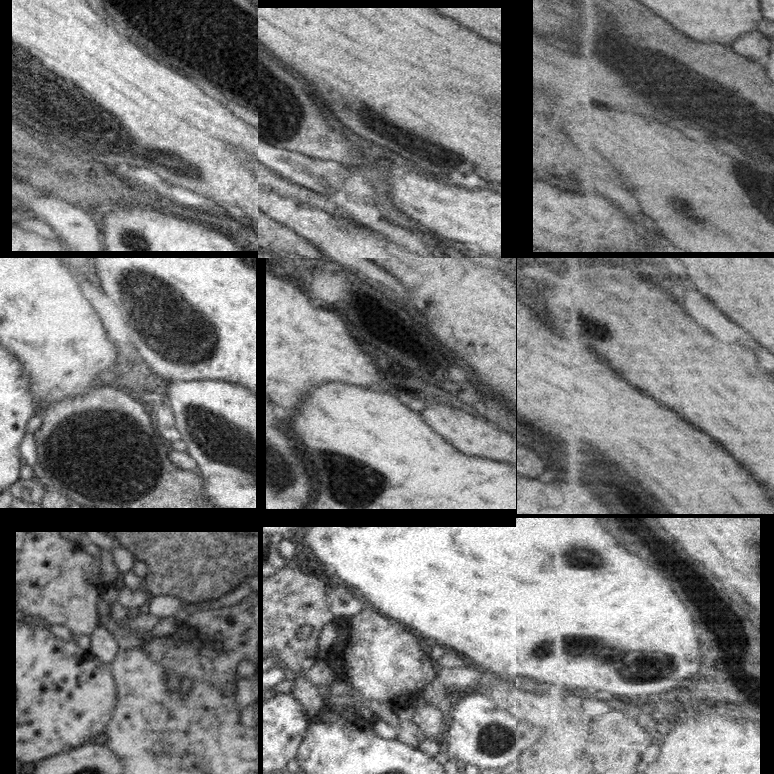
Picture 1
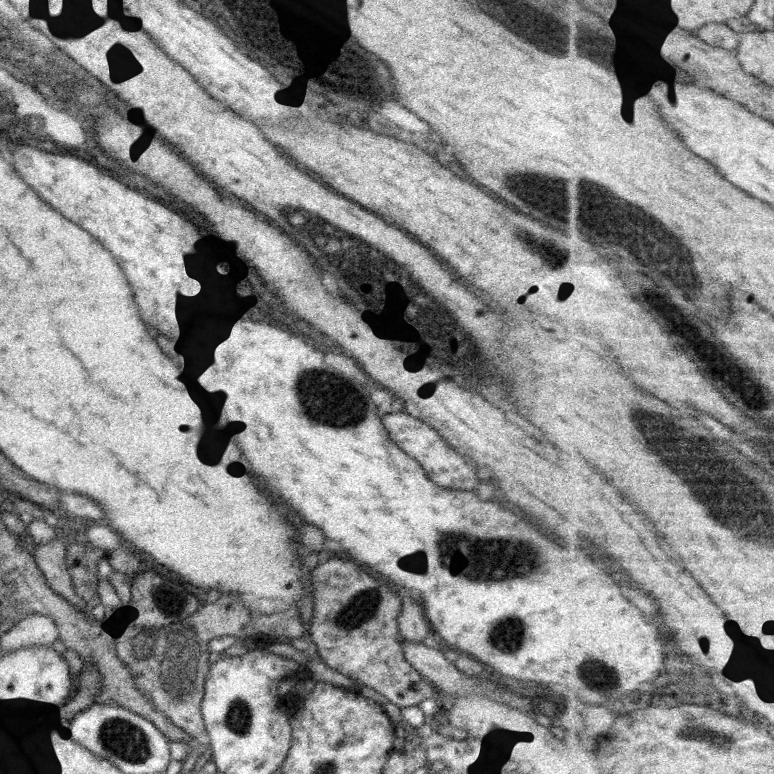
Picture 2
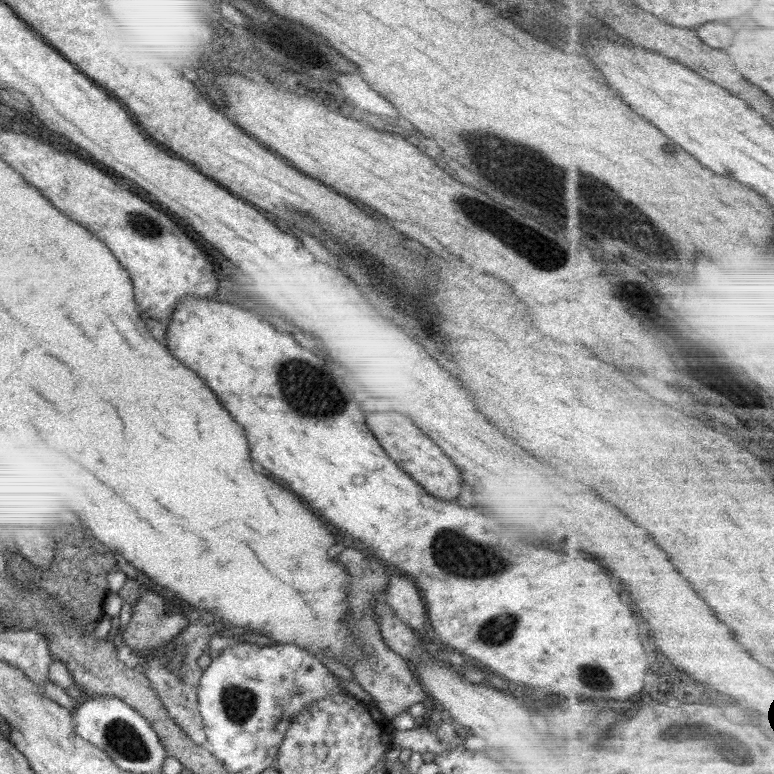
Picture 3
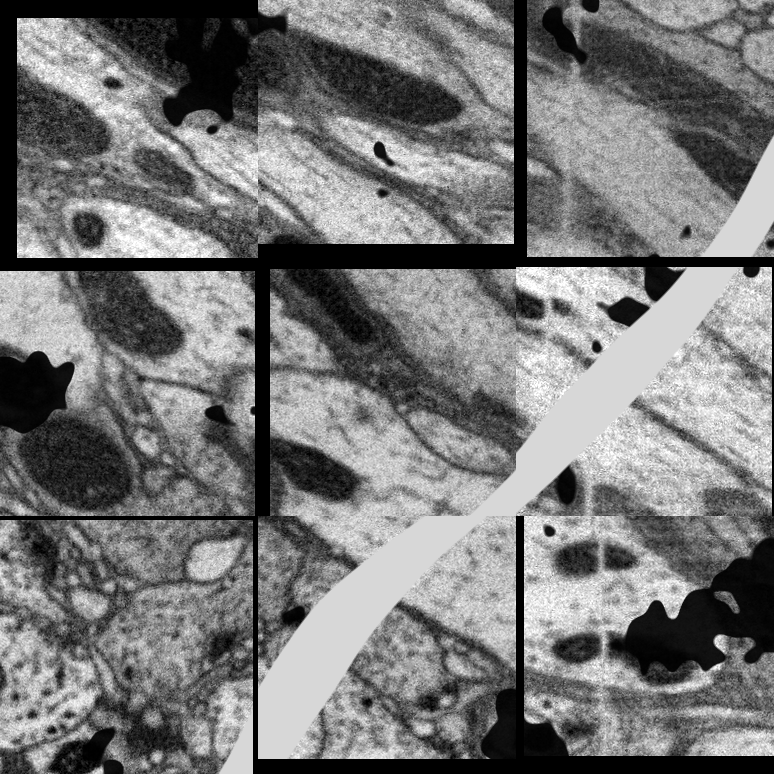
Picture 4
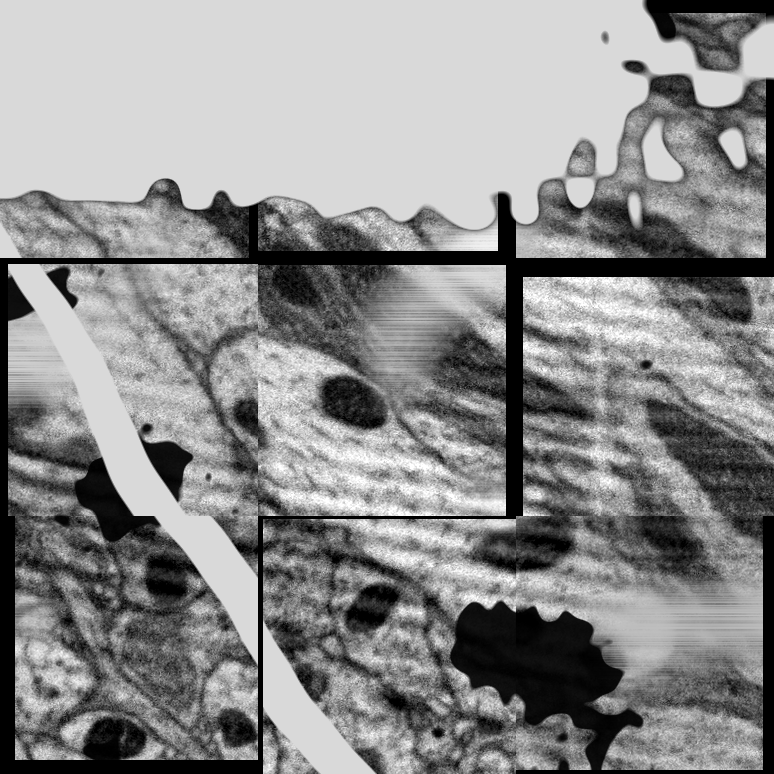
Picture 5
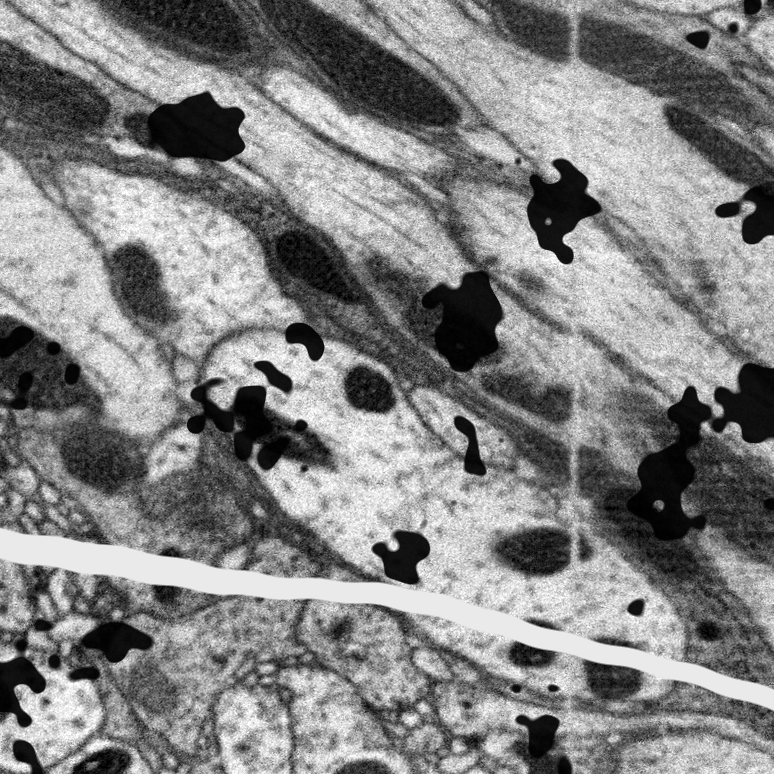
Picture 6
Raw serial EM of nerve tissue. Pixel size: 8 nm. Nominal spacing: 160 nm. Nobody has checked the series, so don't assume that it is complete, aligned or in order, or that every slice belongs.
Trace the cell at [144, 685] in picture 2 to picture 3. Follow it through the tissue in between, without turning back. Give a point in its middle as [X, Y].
[173, 671]

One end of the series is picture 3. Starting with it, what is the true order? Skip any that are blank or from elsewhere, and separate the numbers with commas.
3, 2, 5, 6, 4, 1

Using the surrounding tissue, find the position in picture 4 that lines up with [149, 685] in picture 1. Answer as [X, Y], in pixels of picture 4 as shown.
[122, 668]

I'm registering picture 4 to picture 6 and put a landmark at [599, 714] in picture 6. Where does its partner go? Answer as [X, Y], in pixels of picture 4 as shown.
[632, 706]

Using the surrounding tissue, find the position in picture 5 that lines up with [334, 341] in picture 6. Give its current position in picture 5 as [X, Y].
[331, 363]

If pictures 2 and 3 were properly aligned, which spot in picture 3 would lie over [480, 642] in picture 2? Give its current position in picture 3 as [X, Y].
[480, 642]

